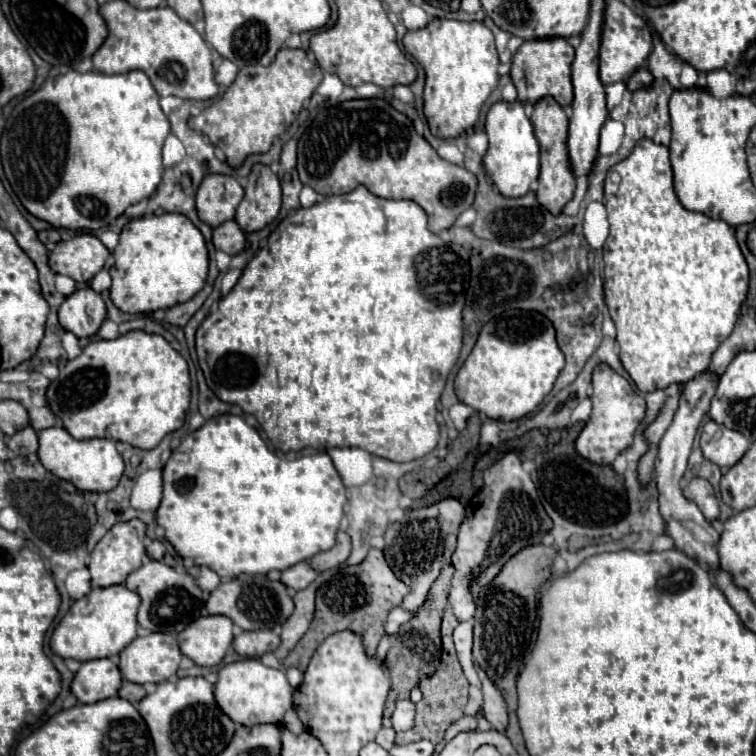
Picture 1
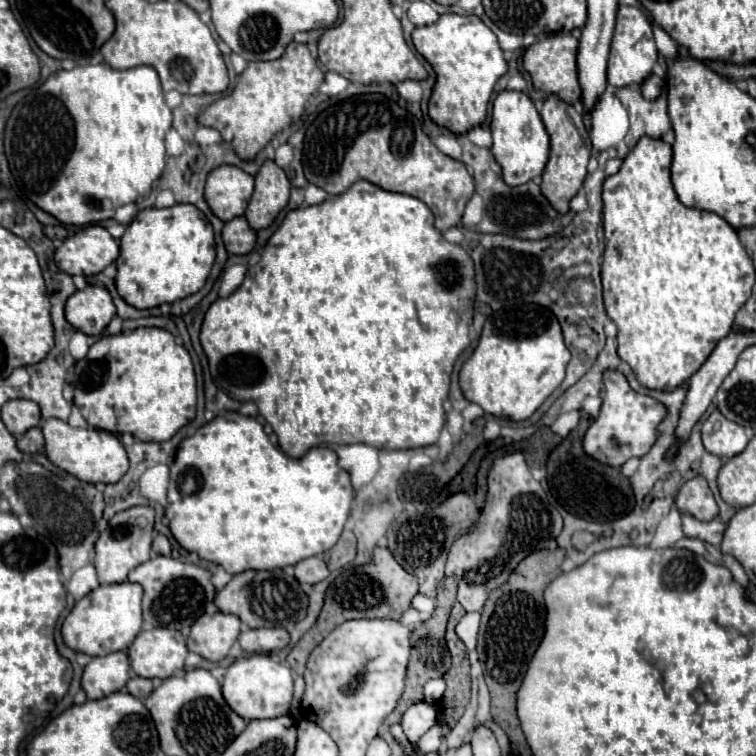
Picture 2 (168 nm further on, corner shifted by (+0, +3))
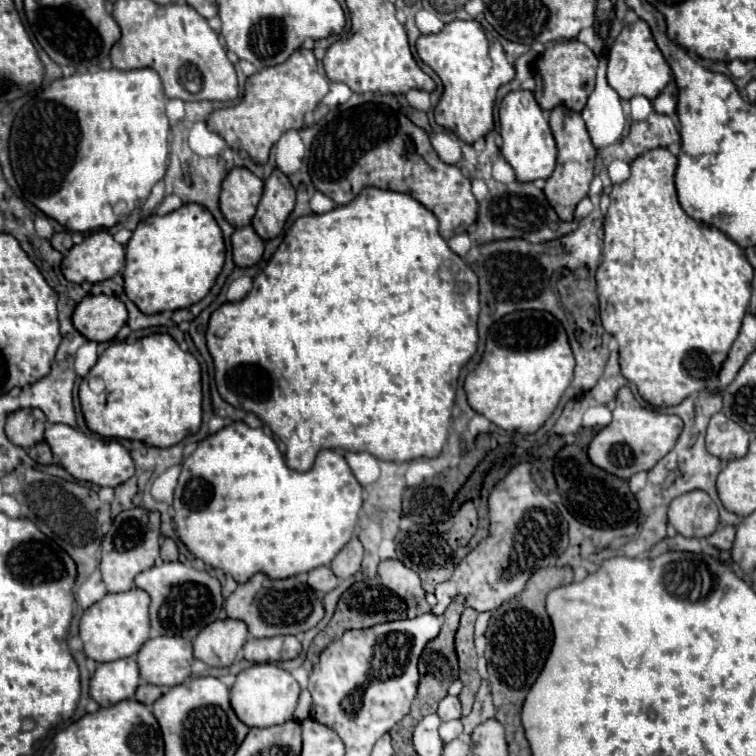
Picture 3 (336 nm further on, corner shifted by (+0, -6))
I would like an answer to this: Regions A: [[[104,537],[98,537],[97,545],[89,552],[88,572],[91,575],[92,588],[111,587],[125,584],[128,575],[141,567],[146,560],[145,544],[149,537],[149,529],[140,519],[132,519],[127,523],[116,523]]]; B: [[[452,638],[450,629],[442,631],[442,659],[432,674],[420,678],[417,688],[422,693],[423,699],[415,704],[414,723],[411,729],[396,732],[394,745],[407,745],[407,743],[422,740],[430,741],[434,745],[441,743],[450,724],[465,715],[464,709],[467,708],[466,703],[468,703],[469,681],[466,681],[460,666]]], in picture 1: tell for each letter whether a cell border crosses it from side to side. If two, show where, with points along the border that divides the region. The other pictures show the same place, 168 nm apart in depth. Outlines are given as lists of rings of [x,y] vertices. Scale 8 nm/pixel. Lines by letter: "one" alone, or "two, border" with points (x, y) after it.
A: one
B: one

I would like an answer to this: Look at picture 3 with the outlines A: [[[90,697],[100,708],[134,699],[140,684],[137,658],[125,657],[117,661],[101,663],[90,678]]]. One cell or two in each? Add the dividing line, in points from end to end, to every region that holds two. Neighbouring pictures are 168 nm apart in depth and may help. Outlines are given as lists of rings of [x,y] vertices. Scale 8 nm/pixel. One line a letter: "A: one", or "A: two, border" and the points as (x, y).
A: one

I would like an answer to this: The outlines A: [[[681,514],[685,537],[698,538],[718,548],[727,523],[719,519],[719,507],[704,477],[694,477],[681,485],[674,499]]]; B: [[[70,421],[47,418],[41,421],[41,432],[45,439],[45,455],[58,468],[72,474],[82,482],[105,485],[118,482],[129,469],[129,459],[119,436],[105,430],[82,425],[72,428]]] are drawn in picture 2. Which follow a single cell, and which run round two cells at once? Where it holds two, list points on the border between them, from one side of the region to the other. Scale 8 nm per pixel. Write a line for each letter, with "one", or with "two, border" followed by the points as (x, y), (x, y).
A: two, border (681, 514), (692, 515), (697, 519), (705, 521), (717, 518)
B: one

